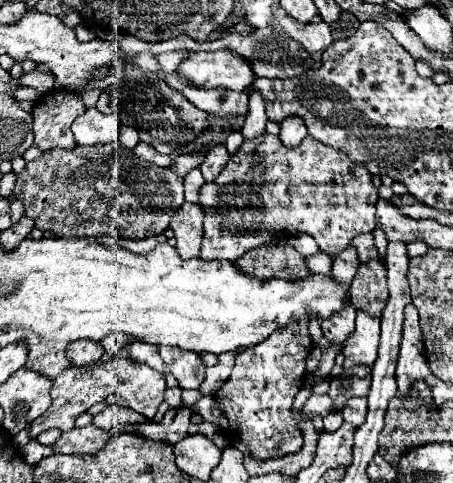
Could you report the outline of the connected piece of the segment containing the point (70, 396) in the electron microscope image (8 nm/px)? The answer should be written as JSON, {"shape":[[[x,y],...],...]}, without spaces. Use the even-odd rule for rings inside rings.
{"shape":[[[120,351],[114,357],[110,357],[108,361],[104,361],[102,365],[92,365],[92,367],[86,367],[86,369],[84,367],[82,369],[68,367],[66,371],[62,371],[62,375],[58,375],[58,379],[54,379],[54,385],[50,389],[52,405],[44,415],[40,415],[30,425],[30,435],[36,437],[38,433],[52,429],[52,427],[56,427],[60,431],[72,429],[74,421],[82,413],[86,413],[94,403],[104,401],[108,395],[114,395],[114,393],[122,395],[134,411],[152,419],[156,415],[158,407],[164,401],[164,391],[166,391],[166,381],[164,381],[162,373],[154,371],[148,365],[134,363],[128,355],[120,355]]]}

